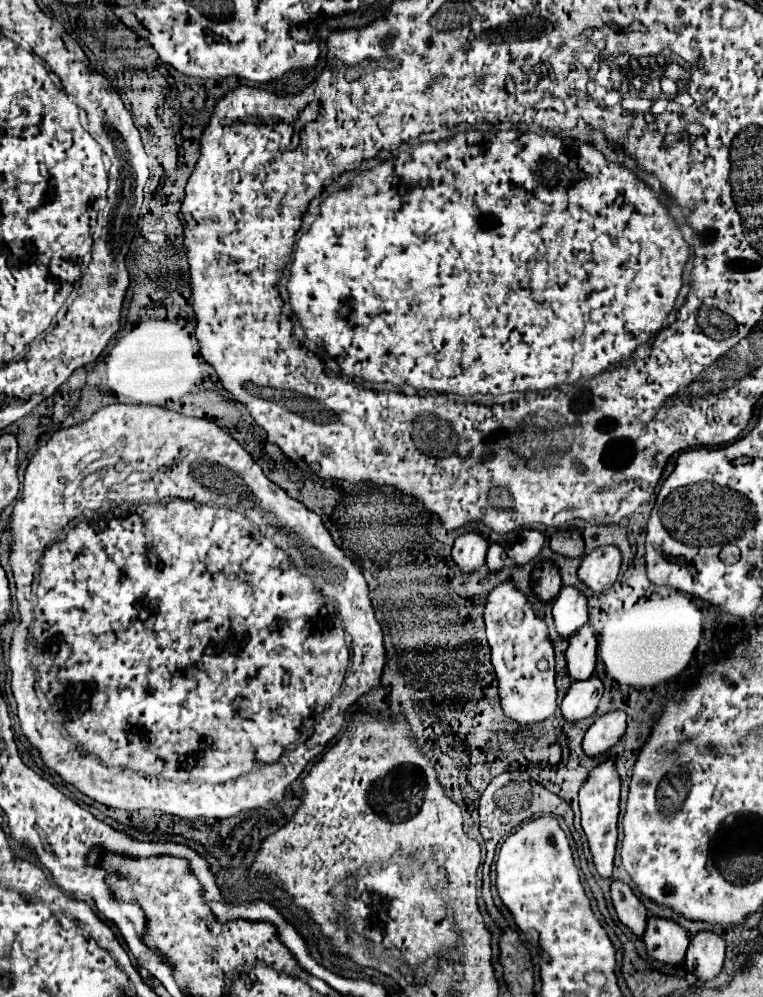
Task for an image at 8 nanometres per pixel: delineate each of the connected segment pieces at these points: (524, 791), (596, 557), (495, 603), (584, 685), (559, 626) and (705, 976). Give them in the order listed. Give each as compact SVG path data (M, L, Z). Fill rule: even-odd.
M502 773L498 777L494 777L490 781L490 785L486 787L486 791L480 797L480 833L484 837L486 843L486 851L488 851L488 863L494 857L496 845L498 841L510 833L514 827L518 827L524 819L534 819L536 815L554 815L554 817L562 817L570 829L570 833L574 833L576 841L578 841L578 833L572 827L572 819L574 813L570 809L570 805L560 799L558 795L546 791L542 785L538 785L528 773Z
M612 545L600 547L582 559L578 579L592 591L606 591L612 587L620 571L620 551Z
M502 583L488 595L484 621L504 715L520 725L546 721L558 709L558 691L554 685L554 649L544 619L536 617L524 593L512 583Z
M590 677L586 681L574 681L568 695L562 699L562 715L566 721L584 721L592 717L598 701L602 697L602 681L598 677Z
M562 587L552 607L554 625L562 639L570 639L588 621L586 597L574 587Z
M696 933L690 939L690 947L686 953L688 969L696 973L700 981L712 981L720 975L724 967L724 939L716 933Z

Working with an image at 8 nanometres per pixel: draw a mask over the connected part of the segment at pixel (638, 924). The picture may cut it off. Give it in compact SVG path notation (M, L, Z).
M620 881L612 883L612 905L616 909L618 919L626 927L630 927L630 931L638 939L642 939L648 913L644 909L644 905L640 903L640 899L632 893L632 889L626 883L620 883Z

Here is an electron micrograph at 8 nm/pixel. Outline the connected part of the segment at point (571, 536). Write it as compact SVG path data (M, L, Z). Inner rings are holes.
M566 531L566 533L554 533L550 537L550 549L562 557L568 559L578 559L584 557L584 541L576 531Z

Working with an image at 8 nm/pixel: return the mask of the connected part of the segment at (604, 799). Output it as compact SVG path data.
M606 761L590 773L588 783L580 789L582 829L586 833L596 871L604 879L612 877L612 863L614 863L614 851L616 851L616 821L620 815L618 803L620 803L620 779L618 779L618 773L614 769L614 763Z

